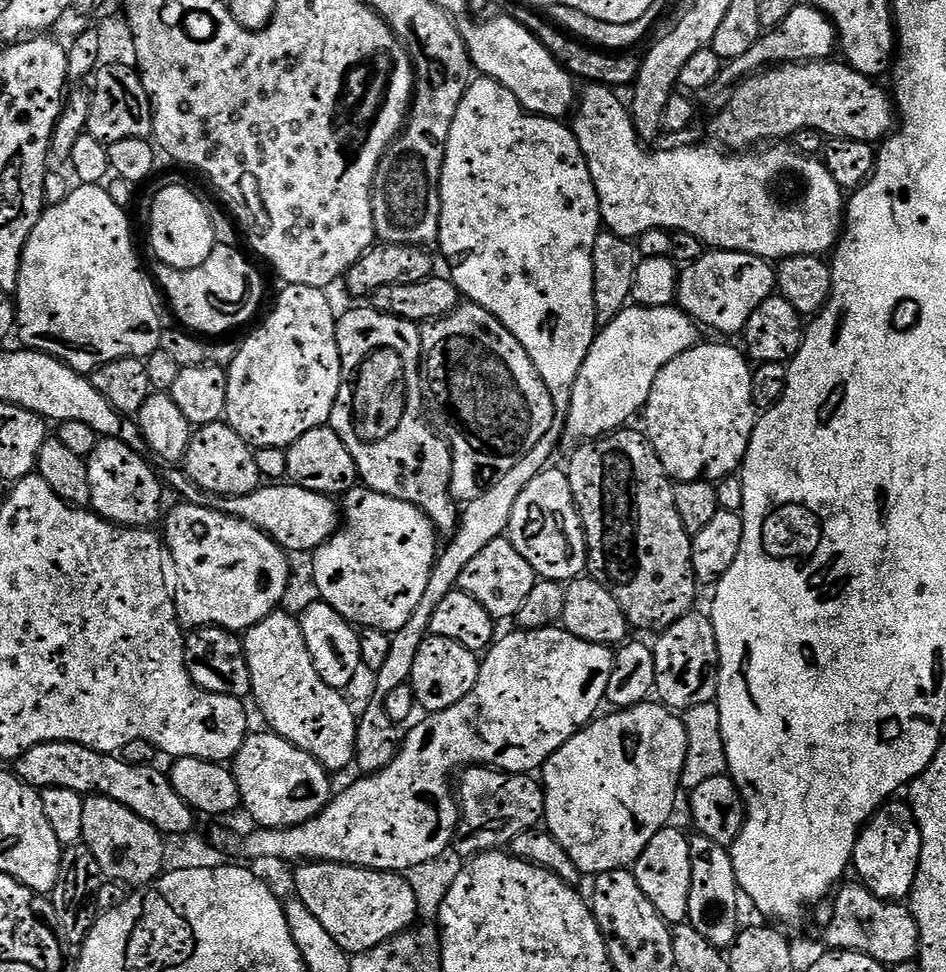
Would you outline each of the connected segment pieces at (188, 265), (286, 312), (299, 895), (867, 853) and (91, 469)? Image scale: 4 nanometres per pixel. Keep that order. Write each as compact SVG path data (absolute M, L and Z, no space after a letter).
M168 184L152 200L152 213L148 216L148 240L159 263L190 270L202 266L216 248L214 226L209 205L204 205L194 193L180 184Z
M289 284L281 287L280 297L265 318L244 340L236 352L232 365L227 365L226 423L253 449L283 448L287 450L309 428L323 425L332 415L332 407L338 398L342 362L336 337L337 313L332 313L329 293L322 288Z
M304 862L295 869L295 899L302 901L306 910L322 922L326 934L349 954L361 954L380 943L386 943L400 932L413 927L418 920L414 890L403 875L394 872L376 872L373 868L355 868L353 864L330 864L327 862Z
M889 802L864 825L856 839L851 867L861 876L863 887L877 898L904 902L912 895L922 854L922 834L907 803Z
M105 437L104 439L101 439L100 441L97 441L95 448L89 456L87 457L87 478L89 479L90 483L90 506L91 509L96 512L97 515L100 515L106 520L111 521L112 523L121 526L121 527L151 527L152 525L155 525L159 521L159 518L162 514L162 508L160 512L160 500L162 498L162 490L164 491L163 485L159 484L158 478L155 474L155 472L152 470L151 466L144 460L146 459L141 453L136 452L133 450L132 447L130 447L126 443L122 443L121 440L116 440L112 437Z

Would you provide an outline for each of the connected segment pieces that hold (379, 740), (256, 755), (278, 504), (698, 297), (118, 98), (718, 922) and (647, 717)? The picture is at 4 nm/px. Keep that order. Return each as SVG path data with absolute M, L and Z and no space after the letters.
M555 414L555 420L552 423L550 430L546 432L545 437L542 438L542 441L538 442L537 446L534 446L532 450L530 450L530 454L523 456L522 459L519 460L508 472L501 473L495 480L497 480L490 489L486 492L482 493L478 498L474 499L466 508L465 512L461 513L458 529L453 533L453 536L449 539L451 540L450 544L447 546L445 552L443 552L437 557L436 564L432 568L430 582L427 583L426 591L422 594L422 599L418 602L418 607L415 610L414 614L411 616L410 621L400 630L399 632L393 633L391 637L390 648L382 662L382 666L379 665L377 667L376 673L376 682L375 682L375 696L370 700L370 705L367 706L366 710L363 714L358 718L357 728L356 728L356 758L355 765L359 766L362 770L361 773L364 774L375 774L380 770L384 769L386 765L389 764L399 752L400 745L400 733L398 734L396 730L396 726L393 720L390 718L388 714L388 710L386 708L386 698L390 697L396 690L400 689L402 684L404 685L411 679L413 666L414 666L414 658L417 657L418 647L421 646L424 641L424 637L429 633L428 628L430 624L430 618L434 614L434 610L437 609L437 605L439 602L442 602L442 599L445 598L446 594L452 592L457 587L457 582L459 580L459 576L461 576L464 568L472 562L484 548L486 548L487 544L491 541L494 541L498 537L501 537L508 529L508 524L510 520L510 514L513 513L514 503L518 500L518 496L522 494L522 490L526 488L538 476L538 474L547 467L551 463L550 458L553 456L560 440L563 441L563 438L566 434L566 423L567 416L564 414Z
M271 730L249 735L234 757L234 775L238 782L243 811L252 815L253 825L262 828L297 828L323 811L334 795L334 787L328 781L329 769L324 768L306 750L294 747L290 741L277 736Z
M172 466L167 471L167 487L172 487L180 495L177 497L183 498L194 506L212 508L215 512L225 512L227 516L236 516L240 520L250 522L250 526L262 530L276 545L289 554L315 553L316 549L322 547L336 533L342 523L341 509L333 497L323 496L314 490L306 490L291 482L268 482L245 496L219 496L198 487L184 473L183 467Z
M708 250L679 273L678 304L687 316L705 329L740 334L750 314L754 314L756 307L773 295L777 287L776 273L777 269L760 256Z
M105 64L97 67L95 80L96 89L92 92L92 105L88 108L88 134L105 146L122 138L148 138L153 135L152 99L146 94L135 67Z
M701 834L693 835L688 845L692 873L690 874L690 906L687 923L694 930L698 930L698 934L702 934L706 942L710 942L715 948L723 949L742 931L742 923L740 924L742 884L738 879L737 861L727 847Z
M640 702L636 707L627 707L623 710L613 711L613 716L601 715L593 720L588 727L583 728L581 732L574 734L574 738L570 738L565 742L544 763L542 769L542 787L544 789L543 823L546 825L547 831L551 833L551 836L561 844L561 848L570 856L571 861L577 867L577 873L592 872L591 874L599 874L635 865L636 859L642 854L642 850L646 850L650 838L654 838L654 834L658 834L658 830L669 827L670 821L673 819L678 805L676 795L682 792L681 776L687 758L687 728L683 719L671 708L665 707L660 702L648 703L650 702Z

